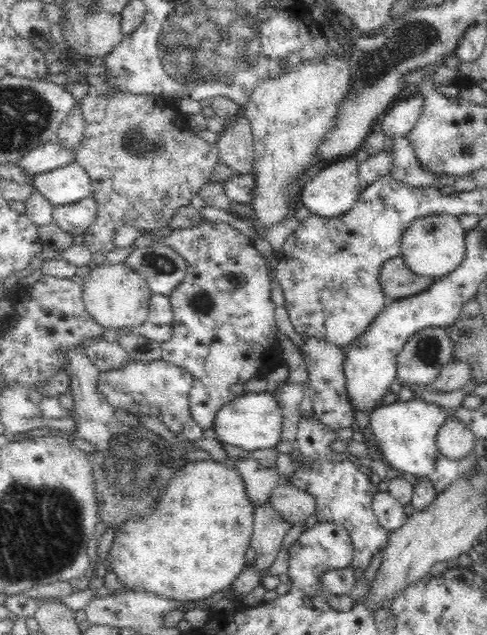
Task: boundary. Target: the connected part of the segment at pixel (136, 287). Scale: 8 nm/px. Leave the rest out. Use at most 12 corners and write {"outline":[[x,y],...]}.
{"outline":[[123,262],[83,277],[87,313],[104,329],[147,321],[151,290]]}

